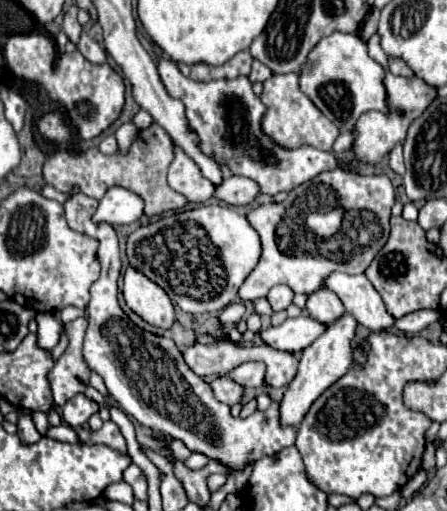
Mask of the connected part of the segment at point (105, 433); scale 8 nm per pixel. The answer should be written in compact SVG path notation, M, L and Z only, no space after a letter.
M110 420L104 422L104 426L98 432L92 432L92 440L94 444L110 444L110 448L122 448L122 452L126 452L126 440L120 434L120 428Z

